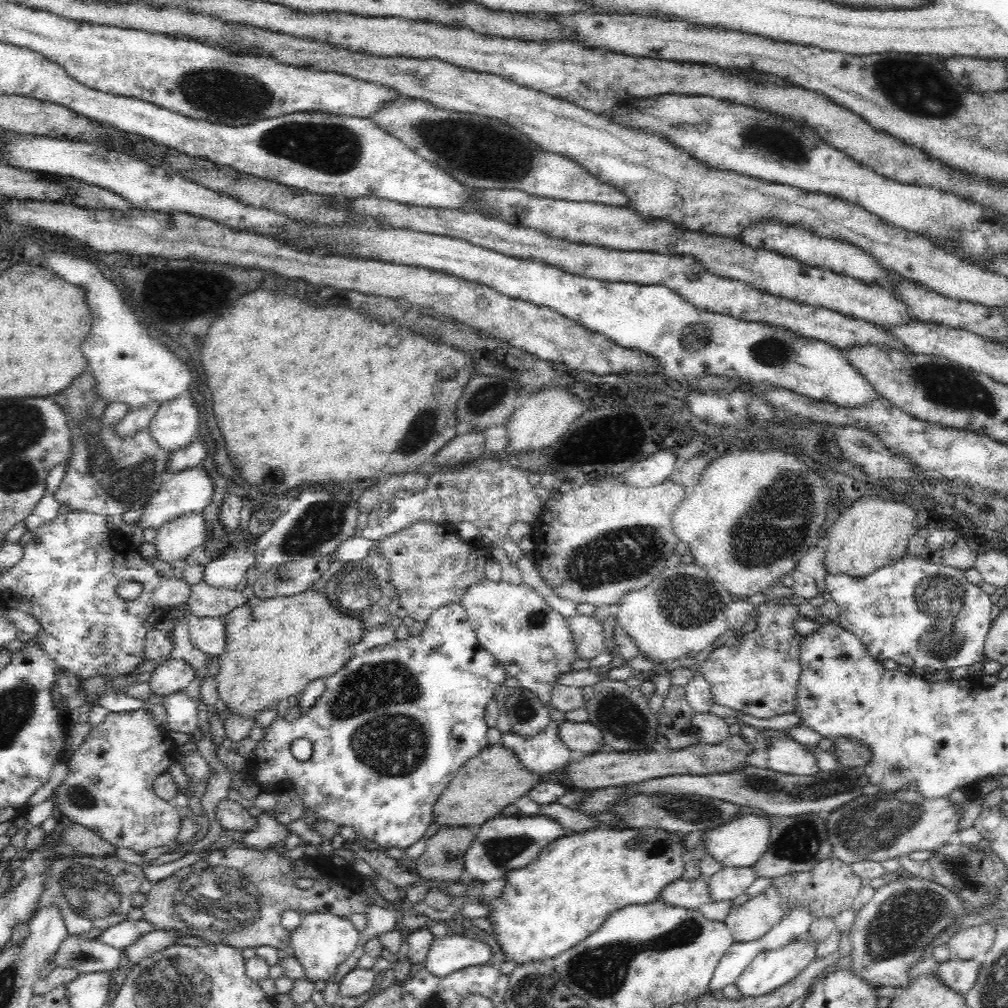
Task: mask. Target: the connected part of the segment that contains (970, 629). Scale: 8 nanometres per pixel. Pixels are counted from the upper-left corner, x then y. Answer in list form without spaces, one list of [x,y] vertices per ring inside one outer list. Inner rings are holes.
[[[900,557],[895,563],[876,569],[864,578],[848,575],[825,576],[827,592],[838,604],[837,621],[842,628],[853,632],[866,645],[868,654],[878,662],[892,658],[908,667],[930,666],[934,670],[972,666],[982,658],[986,635],[991,627],[992,602],[990,595],[964,577],[964,571],[926,562],[920,557]]]

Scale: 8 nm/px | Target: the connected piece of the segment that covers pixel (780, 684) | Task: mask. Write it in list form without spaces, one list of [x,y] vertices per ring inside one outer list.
[[[760,605],[756,629],[746,633],[739,643],[708,651],[700,674],[711,684],[716,704],[756,718],[772,718],[794,712],[800,676],[800,634],[792,626],[799,617],[796,605]]]

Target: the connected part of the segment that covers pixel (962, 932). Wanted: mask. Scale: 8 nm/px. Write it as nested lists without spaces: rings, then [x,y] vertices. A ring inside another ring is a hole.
[[[992,924],[961,927],[953,933],[954,936],[946,943],[950,950],[950,958],[961,960],[981,959],[993,946],[995,929]]]

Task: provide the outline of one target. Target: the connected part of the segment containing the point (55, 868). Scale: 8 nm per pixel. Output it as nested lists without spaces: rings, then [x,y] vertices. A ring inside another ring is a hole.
[[[73,850],[72,854],[52,858],[43,878],[45,878],[43,892],[40,894],[37,908],[30,914],[30,919],[44,908],[58,908],[68,936],[74,937],[84,934],[84,932],[90,932],[94,928],[106,930],[110,926],[127,920],[127,915],[130,910],[133,910],[132,897],[139,892],[139,888],[145,880],[145,874],[143,867],[122,861],[115,854],[106,854],[102,858],[95,858]]]

